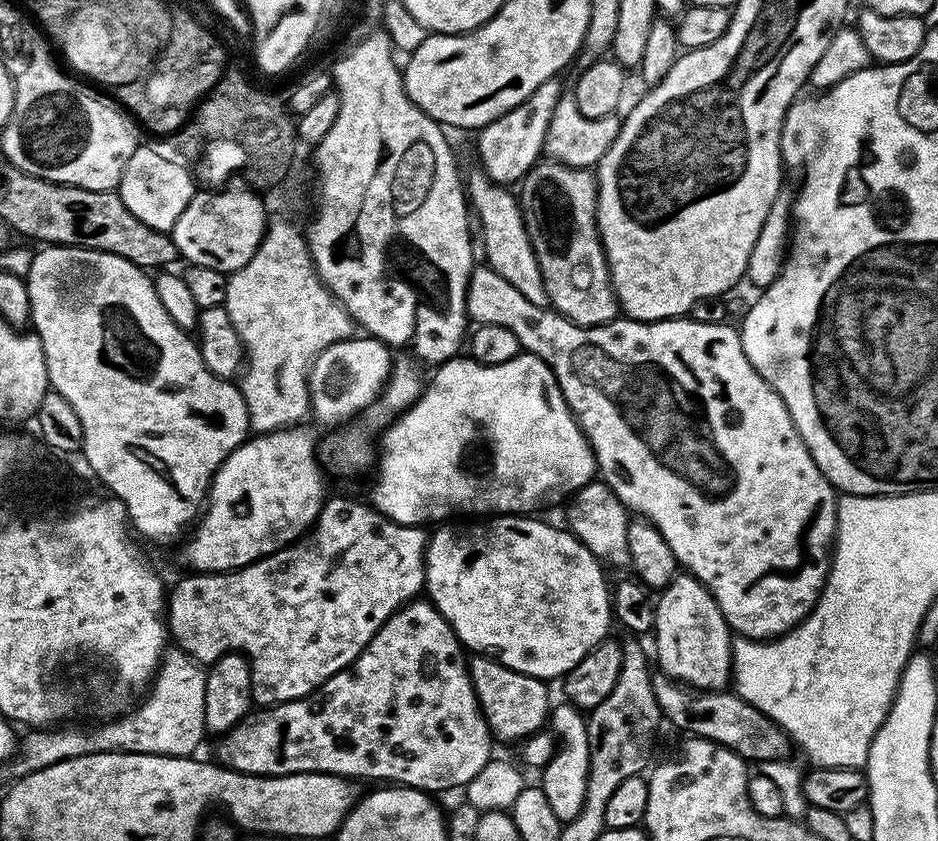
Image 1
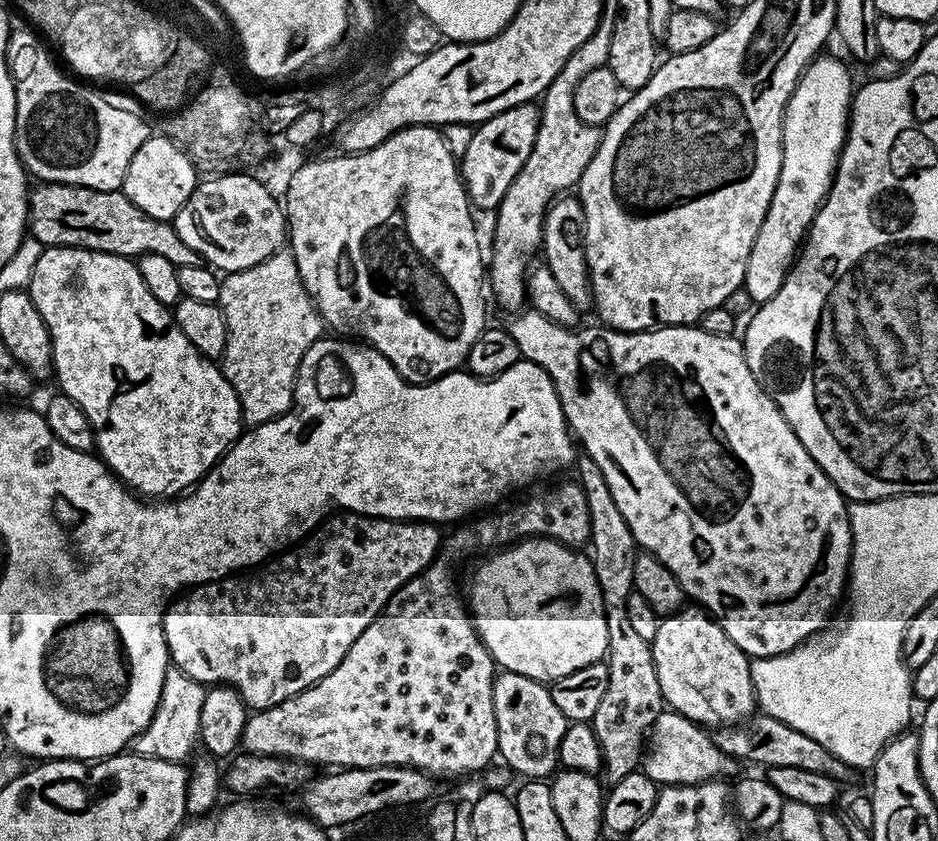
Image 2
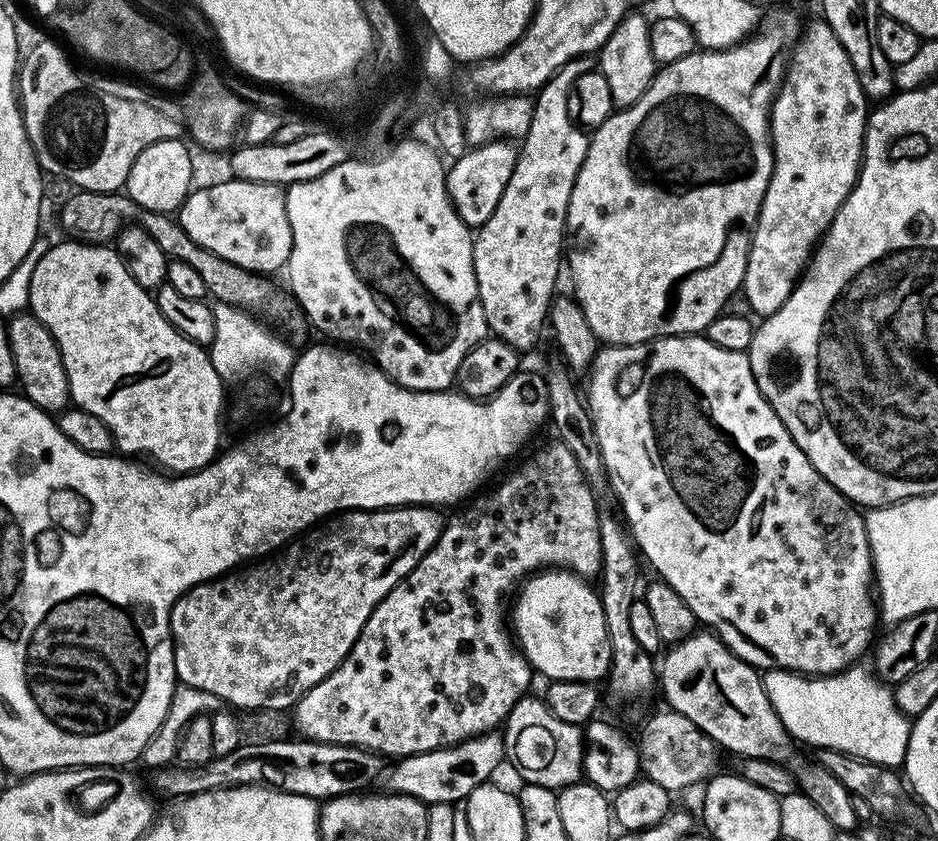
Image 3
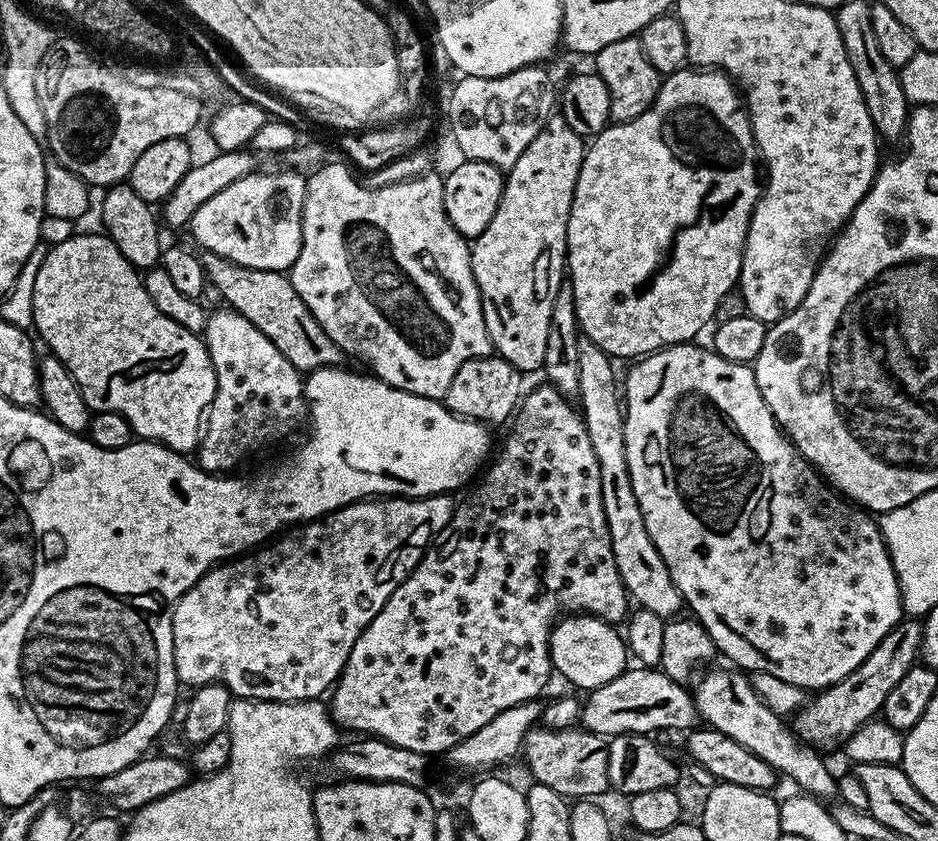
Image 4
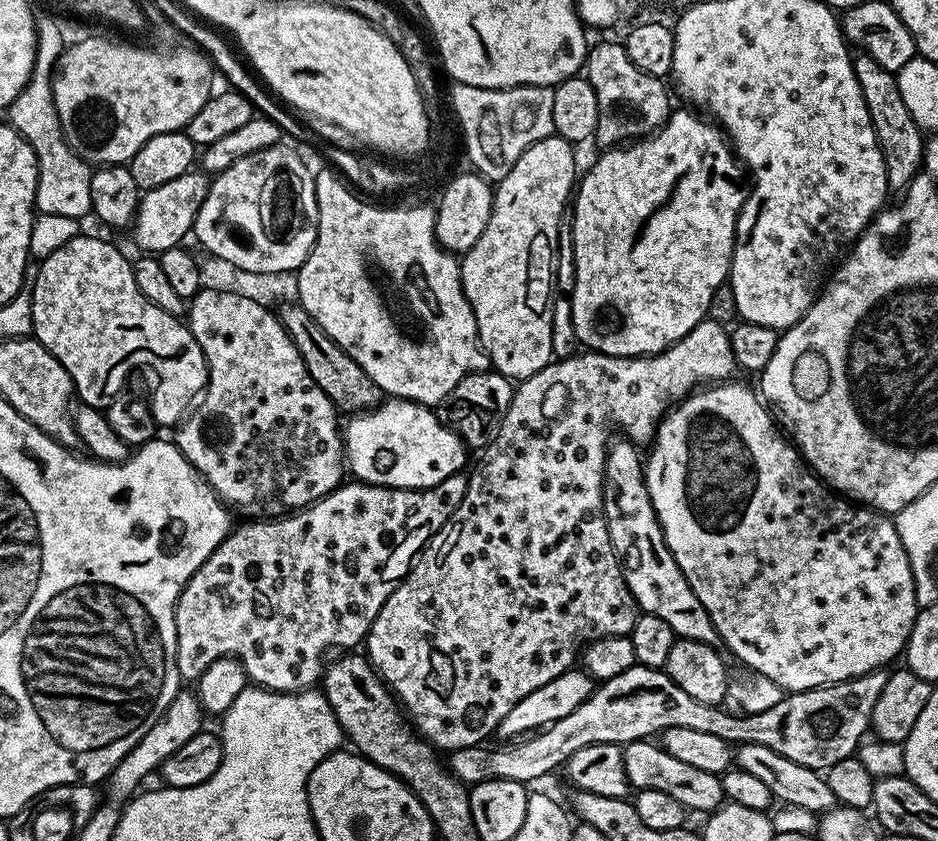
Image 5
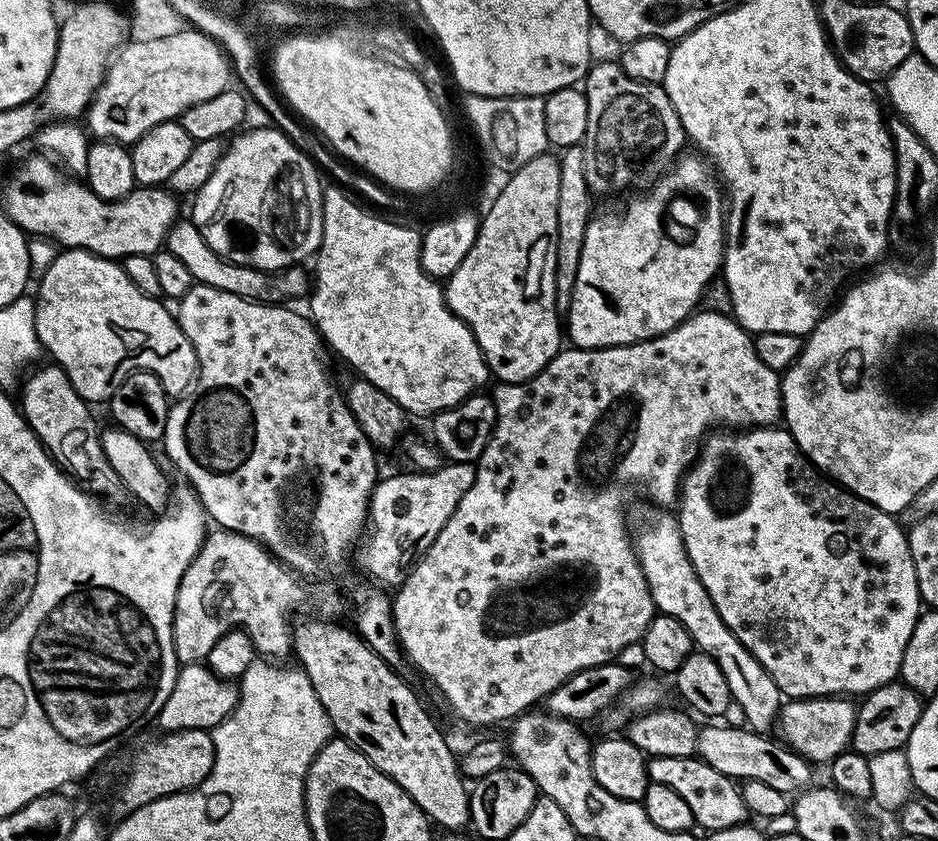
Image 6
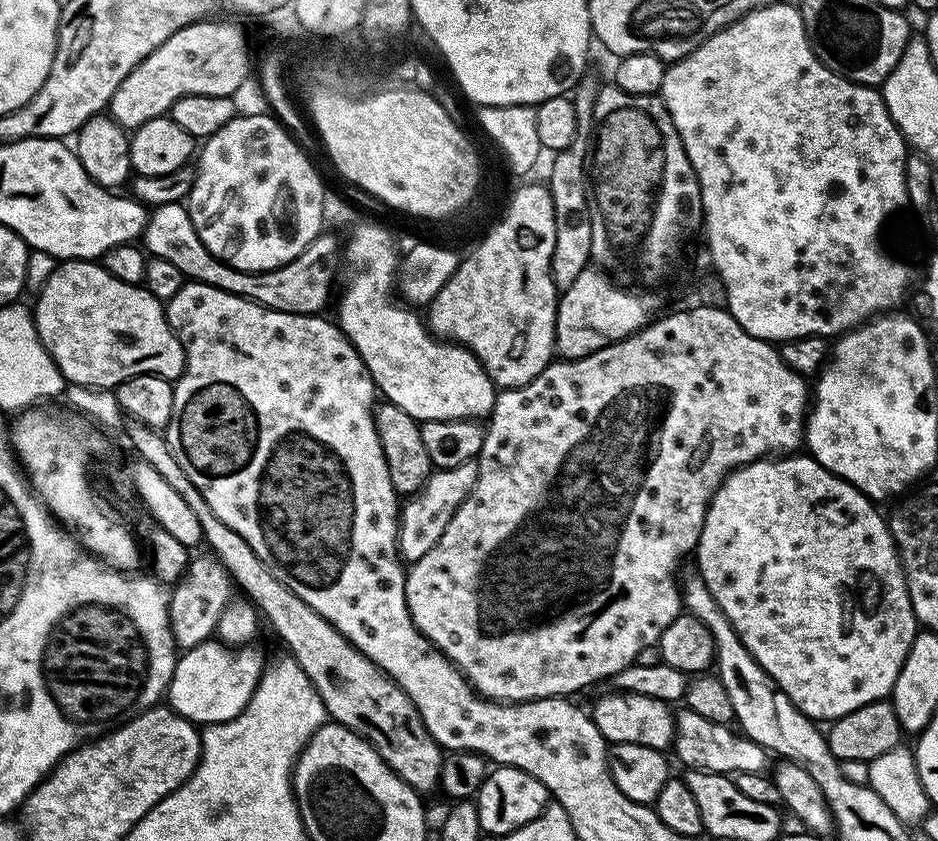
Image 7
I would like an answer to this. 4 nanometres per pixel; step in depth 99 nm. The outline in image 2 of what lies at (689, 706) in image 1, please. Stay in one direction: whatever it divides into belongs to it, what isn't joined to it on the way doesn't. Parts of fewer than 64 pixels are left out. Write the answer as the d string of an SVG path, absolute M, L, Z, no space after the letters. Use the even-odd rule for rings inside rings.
M756 714L743 726L721 728L714 739L719 751L739 762L749 760L752 764L764 764L765 769L778 766L795 766L797 770L811 770L813 774L826 774L826 778L837 782L845 782L854 772L853 765L842 762L842 758L834 758L826 746L814 742L814 738L806 738L802 730L794 730L794 726L786 726L786 722L778 722L778 718Z

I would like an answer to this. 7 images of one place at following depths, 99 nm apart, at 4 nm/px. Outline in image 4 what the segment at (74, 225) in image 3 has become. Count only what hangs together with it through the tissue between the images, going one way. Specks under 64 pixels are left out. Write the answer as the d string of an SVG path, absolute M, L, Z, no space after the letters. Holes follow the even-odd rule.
M205 251L201 260L207 281L218 290L225 299L223 301L233 311L242 313L254 326L258 326L302 374L316 368L339 367L343 363L343 352L319 326L285 273L240 267L210 251Z

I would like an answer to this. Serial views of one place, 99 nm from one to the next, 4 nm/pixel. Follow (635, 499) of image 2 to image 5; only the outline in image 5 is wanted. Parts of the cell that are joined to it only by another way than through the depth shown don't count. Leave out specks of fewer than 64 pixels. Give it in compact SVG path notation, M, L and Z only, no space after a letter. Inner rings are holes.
M716 382L701 387L669 407L656 426L656 435L643 461L646 490L662 526L666 546L670 554L674 554L674 562L678 562L678 570L682 570L686 582L690 582L690 590L698 594L698 602L702 602L706 614L710 614L722 644L724 640L725 646L744 663L741 665L745 669L766 674L766 678L770 678L770 682L774 682L785 693L805 692L883 669L888 666L884 664L903 653L918 611L914 574L910 558L902 546L902 538L898 538L895 519L853 502L829 488L782 435L773 413L765 407L761 397L744 384L732 383Z

